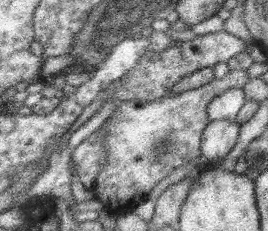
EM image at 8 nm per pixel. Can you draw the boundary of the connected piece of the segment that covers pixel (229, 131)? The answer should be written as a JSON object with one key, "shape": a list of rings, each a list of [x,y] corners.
{"shape":[[[235,119],[208,121],[202,129],[200,155],[202,160],[222,159],[238,138],[240,124]]]}

